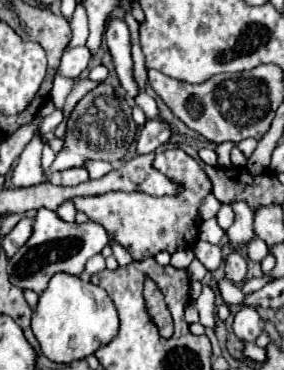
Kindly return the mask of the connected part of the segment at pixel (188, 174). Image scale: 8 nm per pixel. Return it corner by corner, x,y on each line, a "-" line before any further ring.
165,150
155,156
153,166
171,178
171,182
181,186
181,192
175,196
149,196
143,192
107,192
101,196
81,196
73,198
71,202
79,212
85,212
89,220
101,224
107,234
119,242
135,260
151,258
153,254
167,250
169,254
185,248
185,234
187,234
187,248
191,248
197,240
201,218
197,214
201,200
211,192
211,182
199,168
199,164
187,156
183,150

